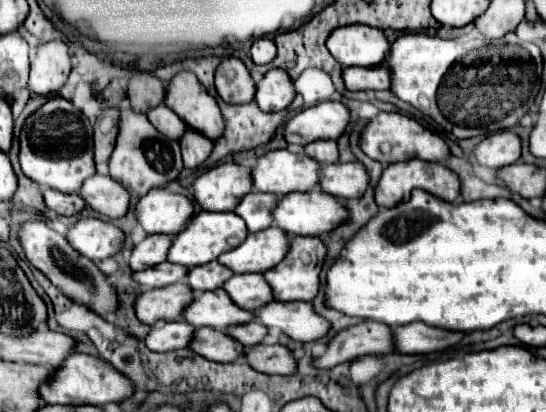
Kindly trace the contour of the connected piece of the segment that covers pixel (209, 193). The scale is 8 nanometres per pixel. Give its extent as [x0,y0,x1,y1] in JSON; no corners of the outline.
[193,163,249,211]

